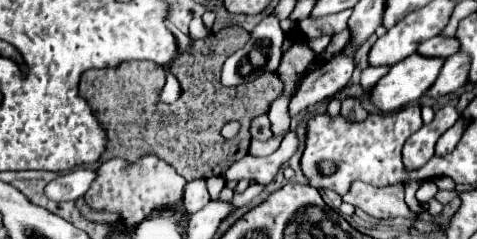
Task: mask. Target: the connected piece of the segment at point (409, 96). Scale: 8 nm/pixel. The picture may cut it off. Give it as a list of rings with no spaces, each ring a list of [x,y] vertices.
[[[412,53],[410,57],[394,65],[390,73],[376,83],[370,95],[372,103],[382,113],[392,113],[408,103],[418,101],[438,79],[444,61],[446,59],[422,57],[420,53]]]

